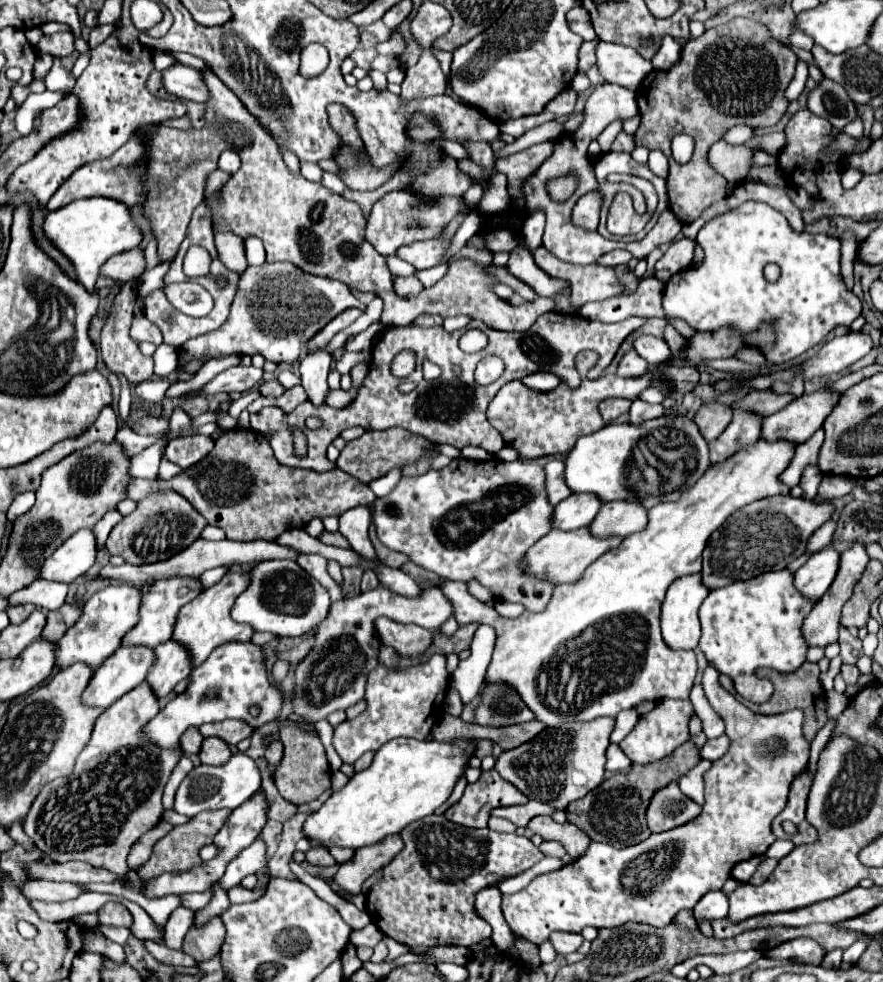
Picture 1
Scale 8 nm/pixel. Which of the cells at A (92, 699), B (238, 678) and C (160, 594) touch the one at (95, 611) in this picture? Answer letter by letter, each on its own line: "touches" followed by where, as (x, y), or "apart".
A: touches (107, 658)
B: apart
C: touches (137, 622)

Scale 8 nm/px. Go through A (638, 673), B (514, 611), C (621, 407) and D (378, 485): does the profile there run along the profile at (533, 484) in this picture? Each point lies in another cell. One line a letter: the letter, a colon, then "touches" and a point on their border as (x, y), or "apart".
A: touches (546, 607)
B: touches (512, 602)
C: apart
D: touches (390, 489)

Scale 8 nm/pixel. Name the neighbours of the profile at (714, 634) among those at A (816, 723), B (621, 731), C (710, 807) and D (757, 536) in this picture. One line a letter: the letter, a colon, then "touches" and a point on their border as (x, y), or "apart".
A: touches (771, 680)
B: apart
C: touches (714, 668)
D: touches (748, 579)

